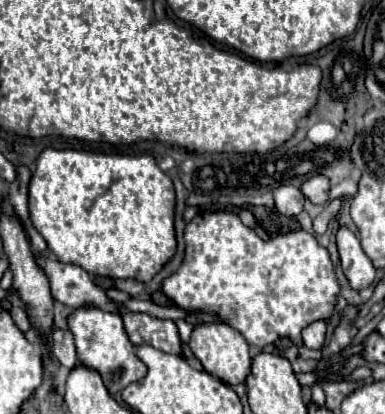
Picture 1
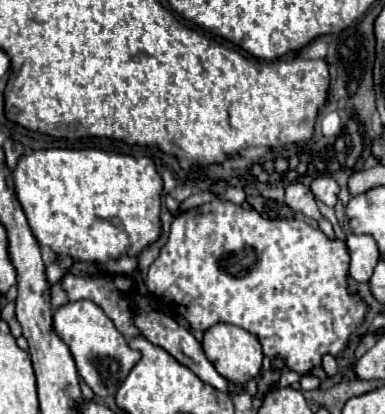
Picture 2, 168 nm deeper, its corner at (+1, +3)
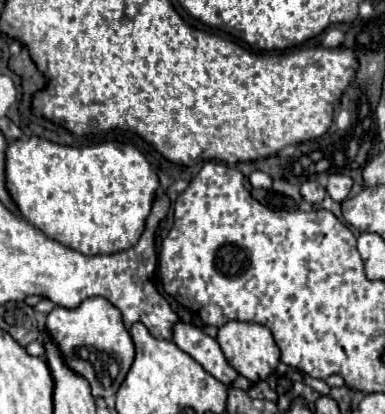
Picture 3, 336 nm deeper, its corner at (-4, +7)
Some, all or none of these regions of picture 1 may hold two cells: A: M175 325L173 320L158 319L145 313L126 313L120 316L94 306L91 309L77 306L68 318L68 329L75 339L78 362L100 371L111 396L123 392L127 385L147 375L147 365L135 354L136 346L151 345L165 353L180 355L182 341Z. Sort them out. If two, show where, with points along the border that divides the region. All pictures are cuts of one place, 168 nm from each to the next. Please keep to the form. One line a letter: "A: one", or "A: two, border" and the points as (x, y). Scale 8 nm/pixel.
A: two, border (122, 316), (128, 338), (135, 346)

